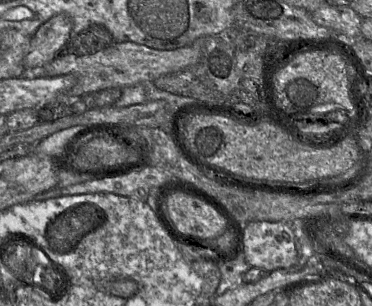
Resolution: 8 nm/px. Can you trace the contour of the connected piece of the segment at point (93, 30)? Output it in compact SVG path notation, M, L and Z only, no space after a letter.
M72 24L70 39L59 54L88 55L114 43L117 42L114 41L110 32L104 27L90 26L80 34L74 34Z

